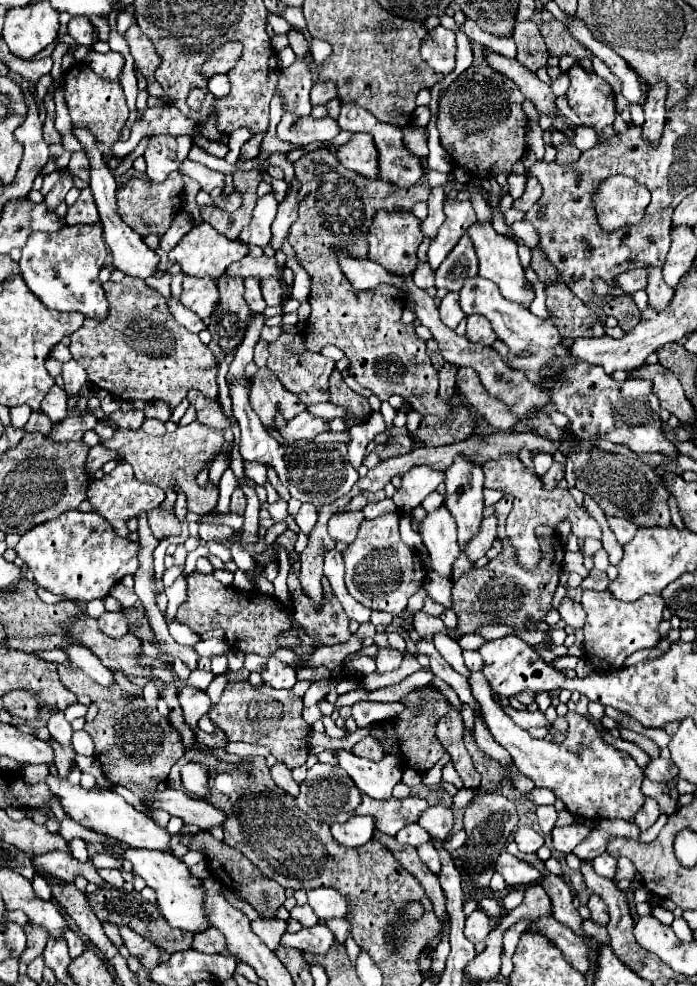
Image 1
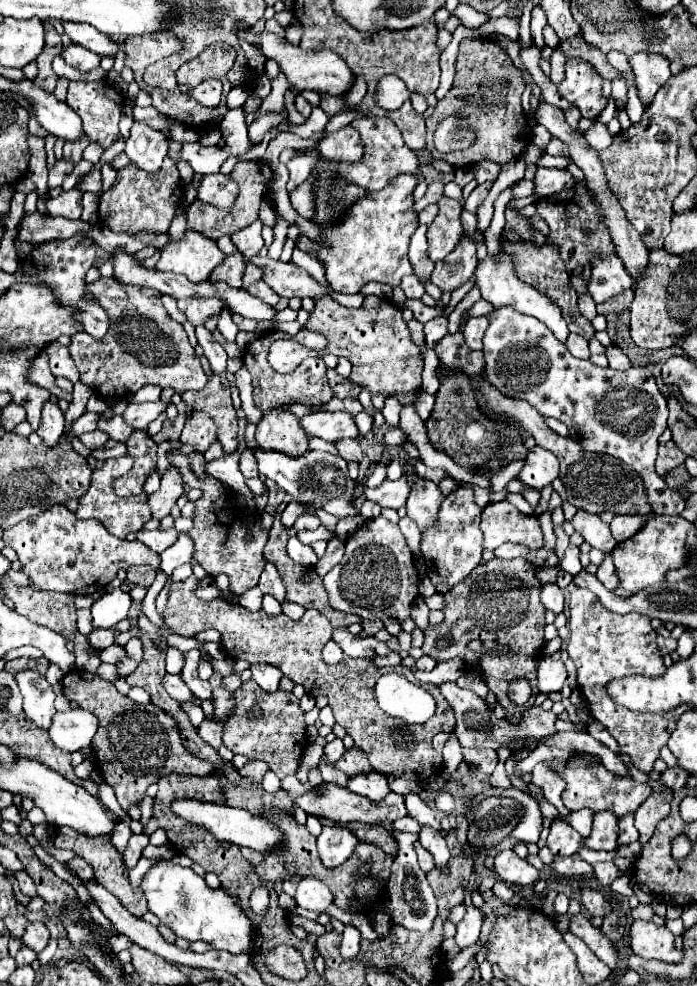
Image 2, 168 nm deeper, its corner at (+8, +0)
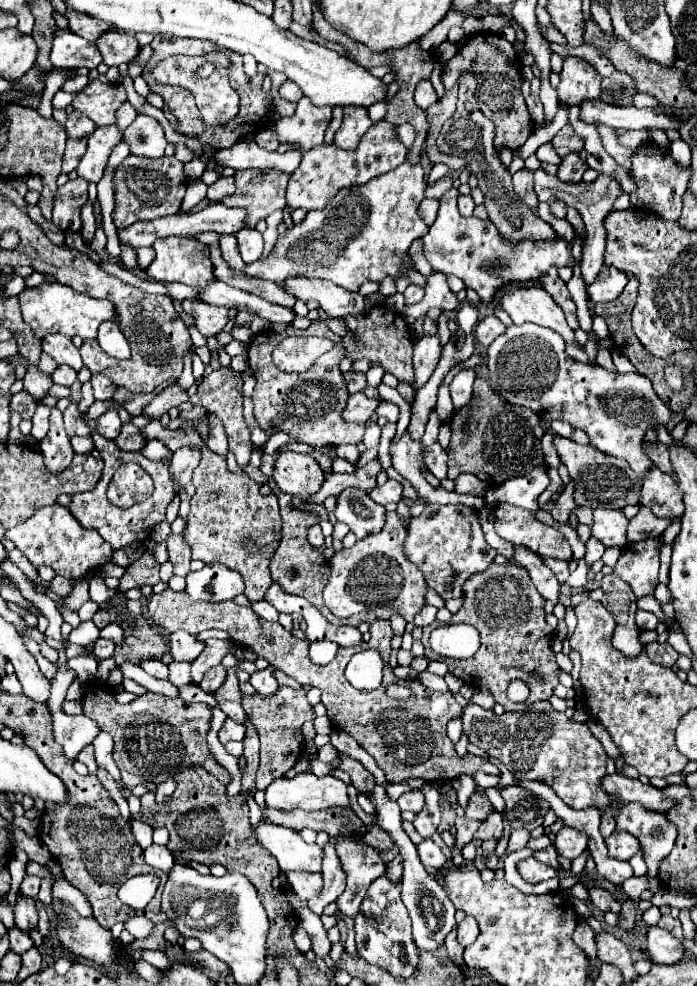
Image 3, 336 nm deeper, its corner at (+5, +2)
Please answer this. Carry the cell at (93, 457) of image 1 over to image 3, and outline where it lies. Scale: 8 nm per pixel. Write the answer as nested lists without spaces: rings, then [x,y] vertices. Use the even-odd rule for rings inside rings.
[[[122,424],[122,430],[118,434],[118,438],[114,440],[114,444],[120,448],[120,450],[128,450],[128,452],[136,452],[136,450],[142,450],[146,440],[142,438],[142,434],[138,432],[138,428],[134,424]]]

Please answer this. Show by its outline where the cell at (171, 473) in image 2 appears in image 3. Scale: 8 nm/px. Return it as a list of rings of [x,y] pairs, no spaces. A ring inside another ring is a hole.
[[[190,446],[180,448],[172,454],[168,470],[170,470],[172,484],[174,484],[174,494],[178,494],[180,488],[184,488],[186,482],[190,482],[192,472],[198,466],[198,460],[200,460],[198,448],[190,448]]]

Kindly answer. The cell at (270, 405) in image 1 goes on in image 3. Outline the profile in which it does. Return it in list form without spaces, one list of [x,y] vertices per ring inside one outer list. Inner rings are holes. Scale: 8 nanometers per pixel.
[[[276,450],[274,480],[282,492],[306,500],[310,494],[318,492],[324,482],[324,472],[316,458],[310,454],[298,454],[294,450]]]

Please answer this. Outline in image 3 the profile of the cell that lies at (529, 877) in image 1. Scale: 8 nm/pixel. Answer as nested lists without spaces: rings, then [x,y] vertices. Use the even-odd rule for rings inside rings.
[[[532,856],[526,858],[526,860],[520,860],[520,862],[516,864],[516,868],[518,868],[520,876],[522,876],[526,882],[530,882],[530,884],[538,884],[538,882],[542,882],[542,880],[548,880],[548,878],[558,876],[558,872],[556,872],[554,868],[550,868],[550,866],[542,864],[542,862],[538,862],[538,860],[532,858]]]

